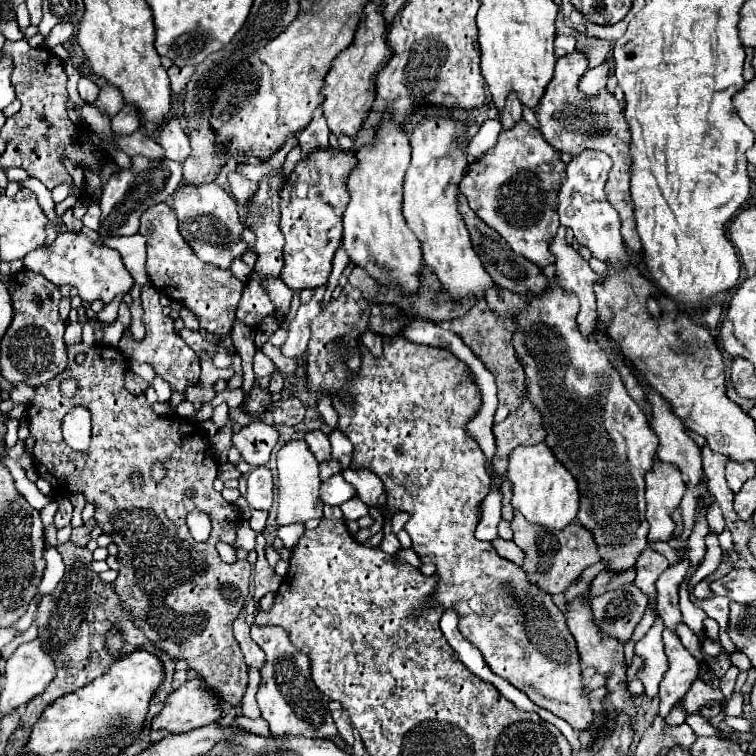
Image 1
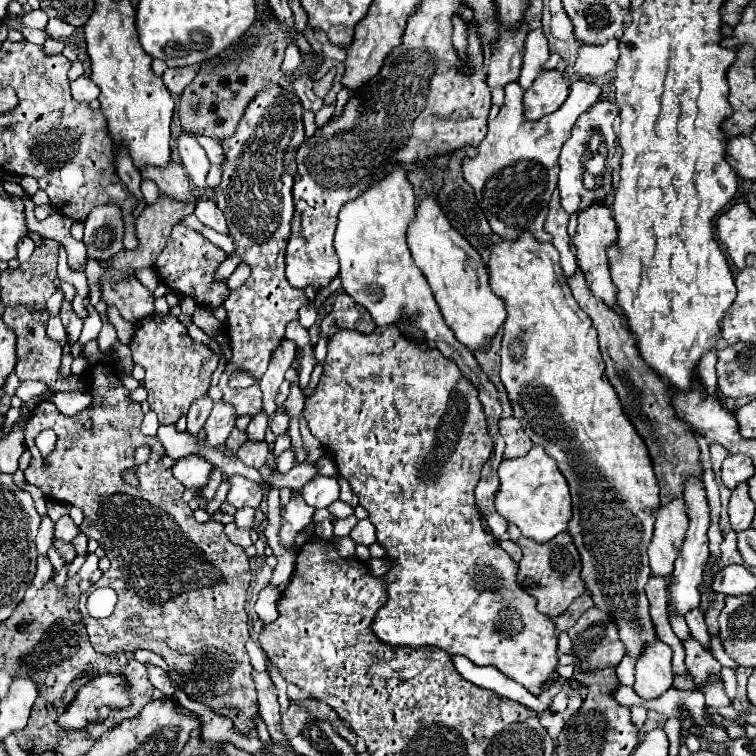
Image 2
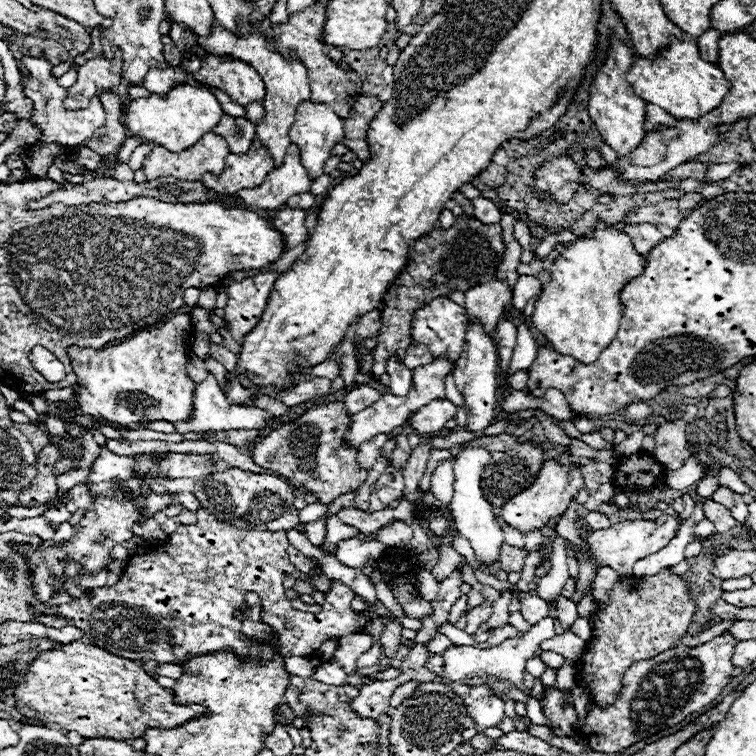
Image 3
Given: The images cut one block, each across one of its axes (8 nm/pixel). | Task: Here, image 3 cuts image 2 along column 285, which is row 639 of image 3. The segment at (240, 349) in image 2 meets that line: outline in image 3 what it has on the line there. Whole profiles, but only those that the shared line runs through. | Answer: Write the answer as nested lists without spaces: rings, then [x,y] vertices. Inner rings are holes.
[[[200,508],[200,510],[196,512],[196,516],[198,516],[198,518],[196,518],[194,524],[178,524],[176,532],[172,532],[172,534],[166,538],[166,542],[154,546],[154,550],[148,550],[146,554],[134,554],[134,560],[130,560],[128,566],[124,568],[124,572],[122,572],[118,584],[94,588],[94,590],[92,590],[92,598],[90,598],[90,590],[84,590],[80,598],[72,598],[72,602],[68,602],[68,604],[46,606],[46,608],[44,608],[44,616],[54,616],[54,618],[62,616],[62,618],[66,618],[68,624],[70,624],[70,626],[76,626],[78,630],[82,630],[84,636],[88,636],[88,640],[90,640],[92,644],[96,644],[96,646],[100,646],[100,648],[112,652],[112,654],[118,654],[118,656],[130,658],[130,660],[156,660],[156,662],[160,662],[160,664],[182,664],[182,662],[186,662],[186,658],[190,658],[190,656],[206,656],[206,654],[214,654],[214,652],[234,652],[234,654],[238,654],[240,658],[260,658],[262,662],[268,662],[274,654],[280,654],[282,658],[288,658],[288,656],[304,656],[304,658],[306,658],[306,656],[312,656],[312,654],[322,646],[324,640],[342,638],[342,636],[346,636],[346,634],[362,632],[370,620],[378,620],[378,618],[380,618],[376,612],[356,612],[356,610],[352,610],[350,602],[354,600],[356,594],[354,594],[354,590],[350,590],[348,586],[344,586],[344,584],[338,582],[338,580],[332,580],[330,590],[324,594],[324,596],[326,596],[326,602],[322,604],[322,610],[320,610],[318,614],[302,612],[302,610],[292,608],[292,606],[290,606],[290,600],[284,596],[284,590],[286,590],[286,588],[284,588],[284,580],[286,580],[288,576],[292,576],[292,574],[296,572],[296,568],[292,566],[292,562],[290,562],[290,558],[288,558],[288,552],[286,552],[286,548],[288,548],[288,538],[286,538],[286,534],[284,534],[282,530],[276,530],[276,532],[270,532],[270,530],[266,530],[266,532],[258,532],[258,530],[236,530],[236,528],[232,528],[230,524],[218,522],[218,520],[216,520],[210,512],[206,512],[204,508]],[[248,592],[254,592],[254,594],[260,596],[260,602],[262,602],[260,622],[266,624],[266,626],[270,626],[270,628],[276,632],[276,636],[278,636],[278,638],[276,638],[276,644],[270,644],[268,640],[266,640],[266,642],[254,642],[254,640],[250,640],[250,638],[246,638],[246,636],[242,634],[240,626],[242,626],[244,610],[246,610],[244,596],[246,596]]]

